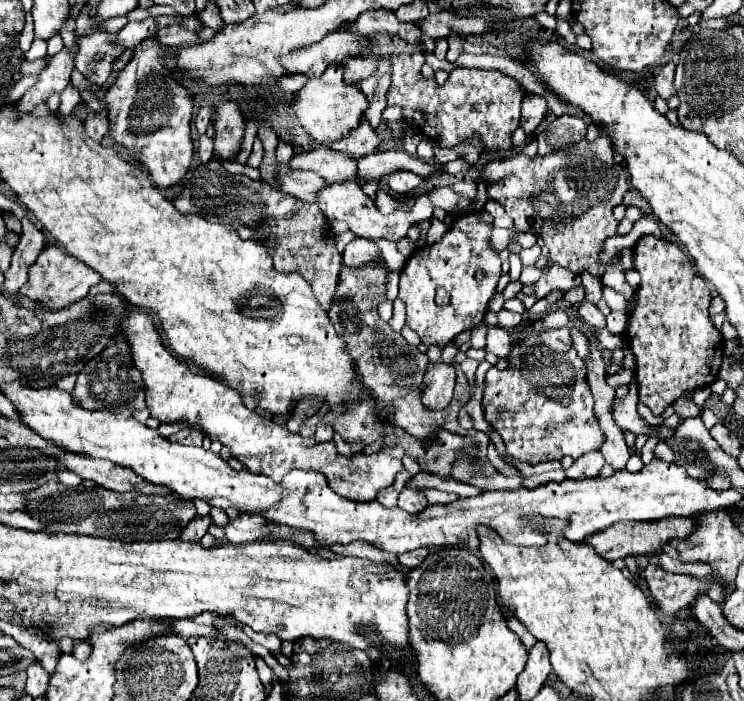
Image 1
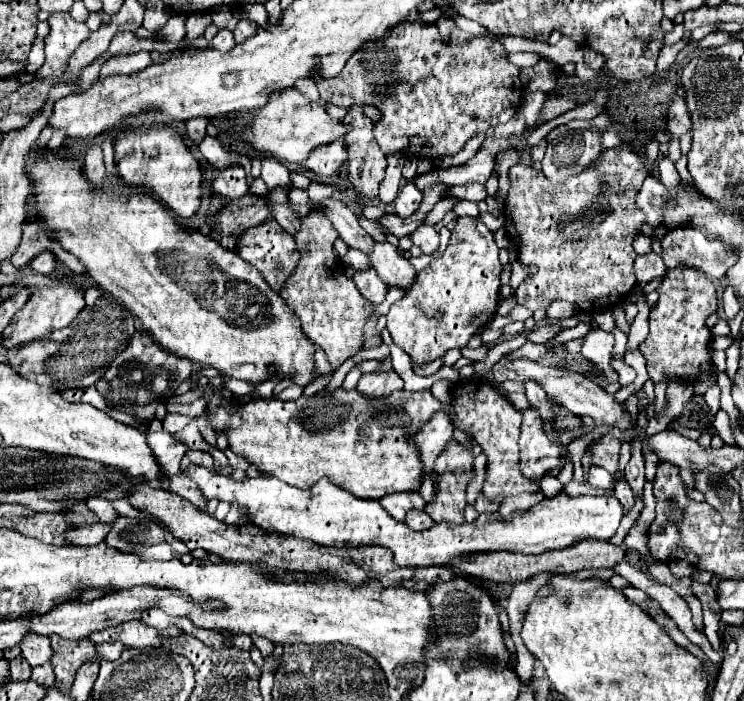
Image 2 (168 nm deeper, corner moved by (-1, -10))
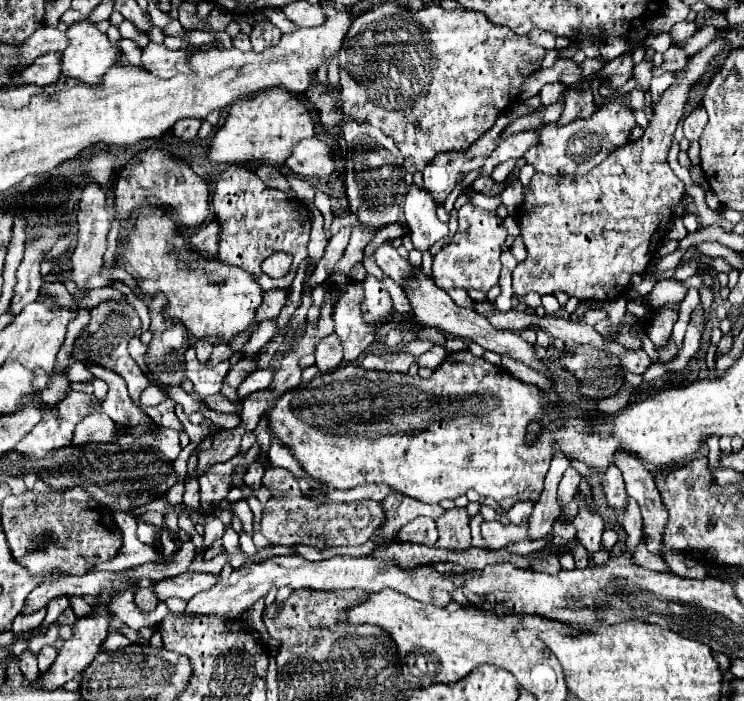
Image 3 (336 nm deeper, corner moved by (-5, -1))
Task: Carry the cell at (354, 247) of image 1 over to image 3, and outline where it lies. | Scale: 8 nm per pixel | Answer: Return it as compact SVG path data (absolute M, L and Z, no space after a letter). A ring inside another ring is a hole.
M367 276L363 282L361 310L363 310L363 322L367 322L367 324L387 324L389 316L393 312L389 292L373 276Z

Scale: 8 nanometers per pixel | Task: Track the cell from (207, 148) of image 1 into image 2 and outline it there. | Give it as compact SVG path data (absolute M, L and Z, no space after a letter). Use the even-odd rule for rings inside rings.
M205 137L201 143L199 143L199 151L203 153L203 157L207 159L207 163L211 165L211 167L217 167L217 169L223 169L223 167L227 167L227 165L231 165L231 163L241 163L245 169L247 169L247 173L249 173L249 159L245 157L245 155L235 155L235 153L229 153L227 149L223 149L223 145L217 141L217 139L213 139L213 137Z

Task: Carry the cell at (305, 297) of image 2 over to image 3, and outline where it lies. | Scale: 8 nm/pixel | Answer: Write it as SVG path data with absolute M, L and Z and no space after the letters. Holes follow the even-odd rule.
M349 282L335 304L335 332L343 342L345 362L355 362L375 340L375 326L367 326L361 320L361 298L363 288L357 282Z

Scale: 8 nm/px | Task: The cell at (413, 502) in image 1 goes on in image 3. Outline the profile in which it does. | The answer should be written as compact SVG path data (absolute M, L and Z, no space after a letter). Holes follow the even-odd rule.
M419 518L419 520L403 526L399 530L397 538L399 538L397 540L399 544L401 542L413 542L413 544L433 546L437 542L437 528L435 528L435 522L431 518Z

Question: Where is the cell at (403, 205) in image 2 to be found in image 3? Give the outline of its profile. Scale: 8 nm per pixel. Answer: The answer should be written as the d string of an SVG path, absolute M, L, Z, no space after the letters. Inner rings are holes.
M411 184L403 210L405 210L405 218L407 218L409 236L417 250L425 252L437 240L447 236L447 224L439 222L439 218L435 214L437 204L429 192L419 190L417 186Z

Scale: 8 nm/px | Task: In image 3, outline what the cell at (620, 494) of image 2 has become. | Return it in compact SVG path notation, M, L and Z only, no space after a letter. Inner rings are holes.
M629 498L629 506L623 512L623 530L627 534L627 550L635 552L637 544L643 540L643 520L639 506L635 506L633 498Z

